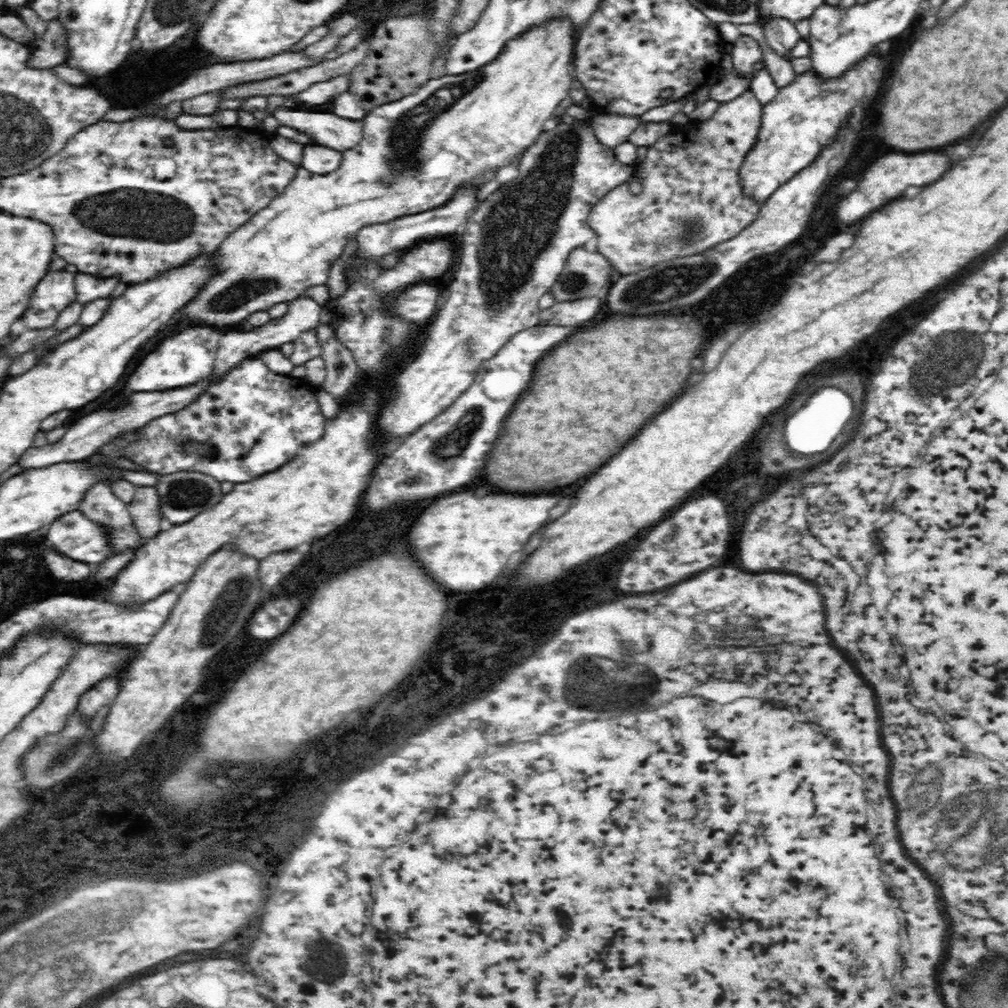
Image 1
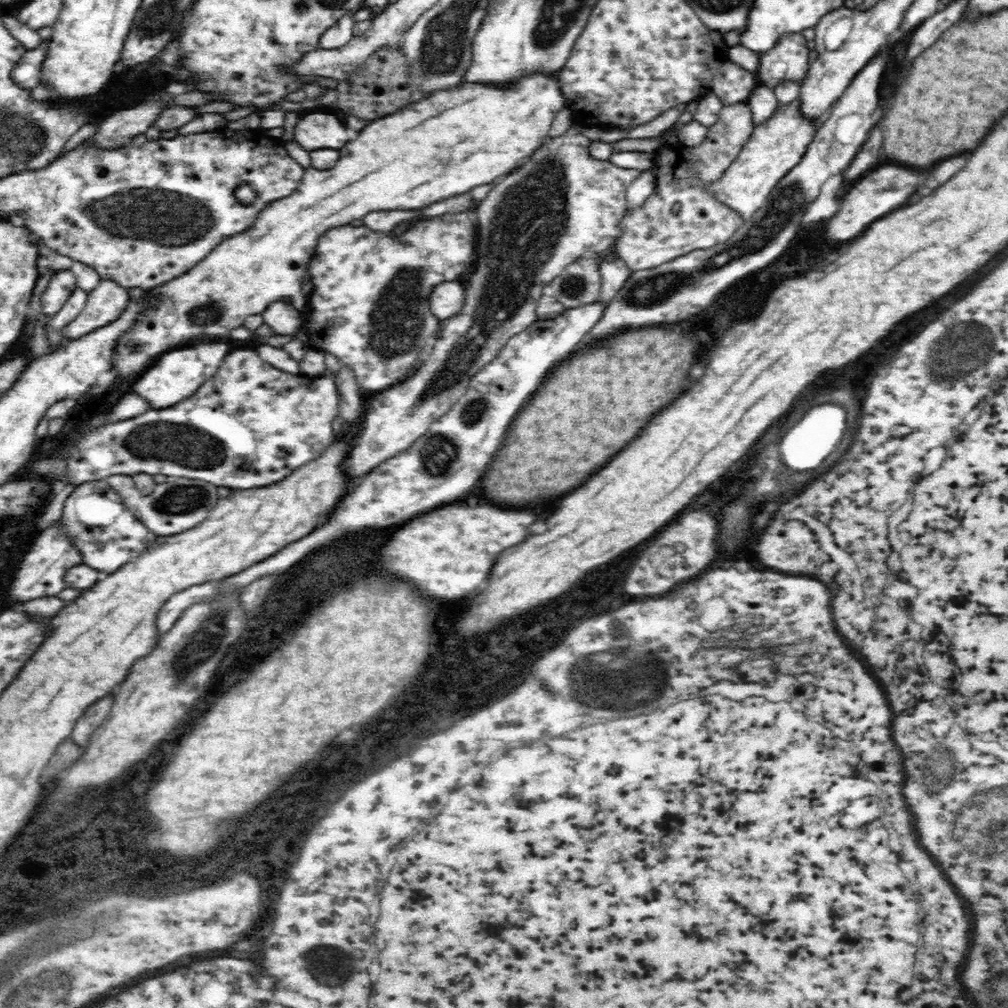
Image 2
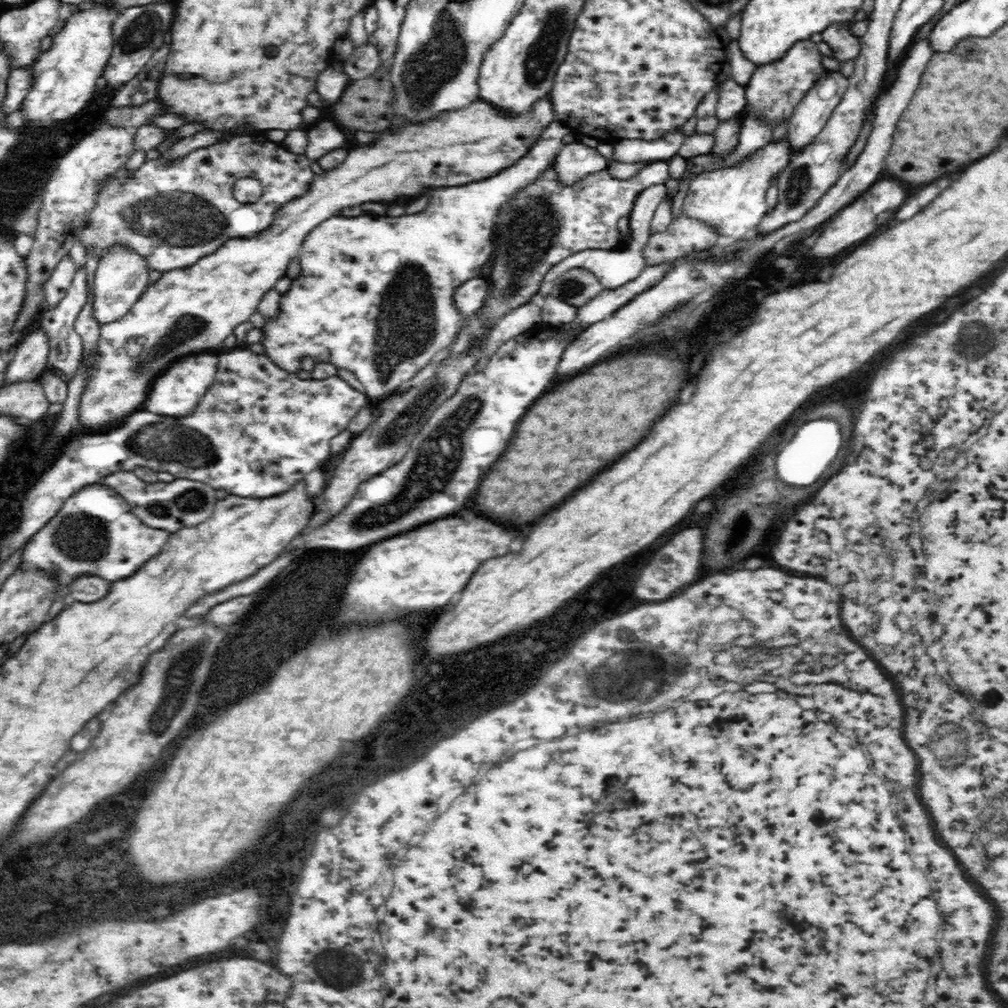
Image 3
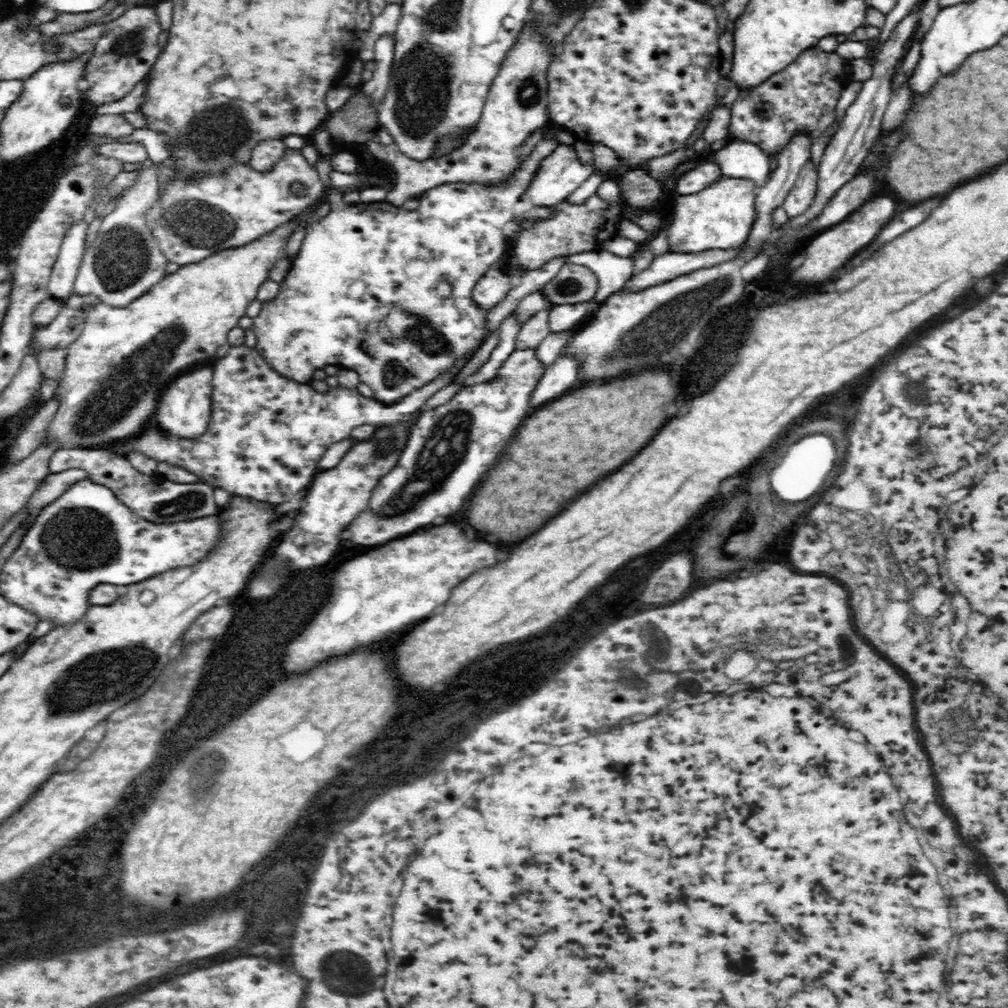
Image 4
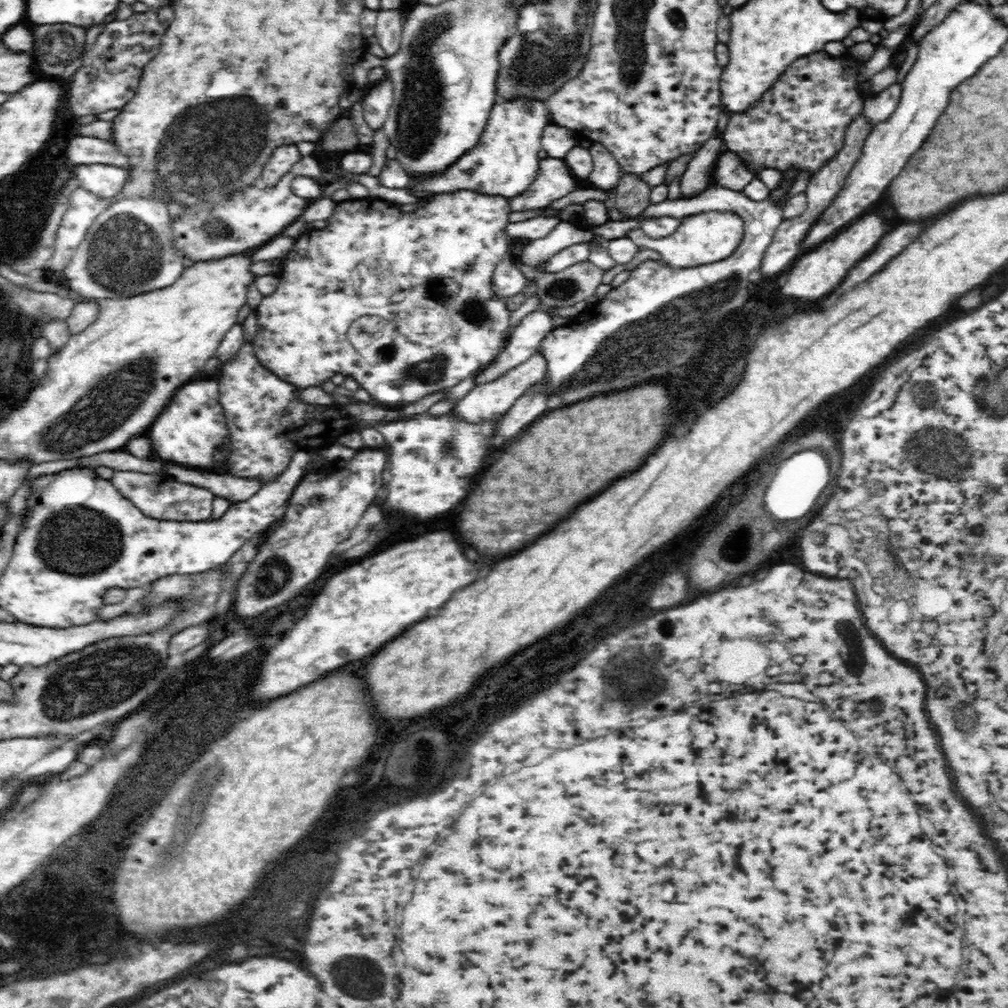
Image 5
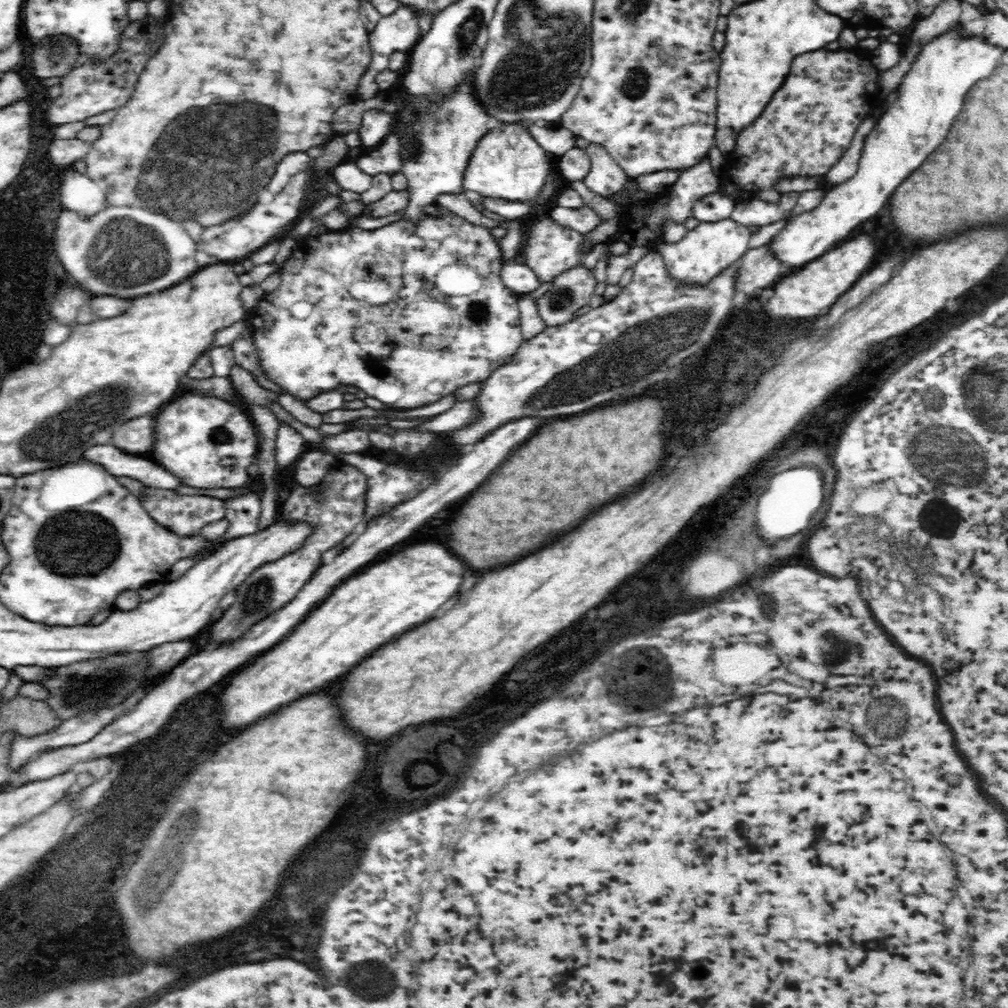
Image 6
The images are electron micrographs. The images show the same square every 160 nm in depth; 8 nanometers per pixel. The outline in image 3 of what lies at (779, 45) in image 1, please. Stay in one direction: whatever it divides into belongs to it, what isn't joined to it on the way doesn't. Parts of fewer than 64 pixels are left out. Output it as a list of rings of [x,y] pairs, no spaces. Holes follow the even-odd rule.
[[[807,40],[794,42],[794,45],[786,52],[785,56],[778,58],[778,61],[770,62],[768,65],[758,66],[751,75],[746,89],[746,106],[742,116],[745,114],[763,114],[763,118],[774,127],[774,124],[782,118],[792,116],[794,106],[797,106],[802,98],[805,98],[806,92],[814,87],[814,82],[822,78],[824,68],[820,63],[822,53],[818,44]]]

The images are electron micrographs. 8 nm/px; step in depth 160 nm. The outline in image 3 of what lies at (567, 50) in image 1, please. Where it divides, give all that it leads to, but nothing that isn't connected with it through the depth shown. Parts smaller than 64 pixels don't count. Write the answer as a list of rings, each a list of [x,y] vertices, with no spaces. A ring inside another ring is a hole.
[[[550,94],[538,98],[522,114],[506,114],[497,106],[478,98],[469,106],[444,110],[438,116],[442,118],[442,122],[434,120],[434,124],[422,126],[422,130],[416,130],[414,124],[402,124],[396,128],[390,126],[380,131],[374,144],[362,148],[350,148],[352,145],[348,145],[346,160],[334,170],[314,174],[314,186],[309,185],[314,190],[306,190],[302,197],[286,202],[274,214],[268,229],[254,234],[254,237],[230,239],[193,266],[166,272],[160,280],[147,287],[128,314],[121,319],[104,323],[100,327],[97,354],[89,360],[90,380],[82,393],[78,409],[80,424],[94,430],[104,426],[117,426],[118,422],[125,421],[130,414],[140,410],[140,406],[145,404],[150,386],[156,381],[154,378],[158,374],[164,374],[178,358],[206,352],[212,348],[223,349],[225,338],[233,333],[238,324],[248,321],[254,315],[264,294],[270,292],[282,276],[286,276],[288,264],[297,258],[298,250],[302,250],[306,234],[310,234],[310,230],[314,230],[314,227],[329,219],[332,214],[340,214],[342,208],[362,206],[366,202],[416,198],[424,194],[426,188],[454,186],[454,182],[470,182],[470,178],[490,178],[518,162],[538,142],[542,131],[556,120]]]

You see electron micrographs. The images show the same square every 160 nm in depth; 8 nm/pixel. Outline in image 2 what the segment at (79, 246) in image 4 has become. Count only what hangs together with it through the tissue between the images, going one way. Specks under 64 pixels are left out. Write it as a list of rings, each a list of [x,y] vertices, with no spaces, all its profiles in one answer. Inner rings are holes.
[[[62,270],[54,274],[40,297],[42,314],[46,319],[54,317],[62,310],[76,287],[76,278],[70,270]]]

